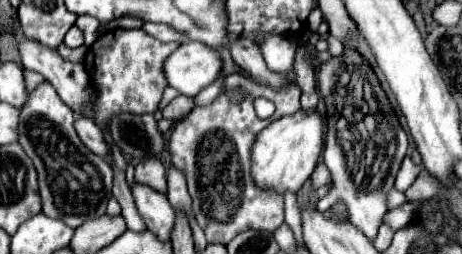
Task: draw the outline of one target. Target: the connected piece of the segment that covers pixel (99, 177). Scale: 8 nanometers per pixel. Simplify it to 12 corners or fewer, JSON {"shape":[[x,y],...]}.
{"shape":[[44,81],[20,109],[42,213],[76,229],[106,213],[112,169]]}

